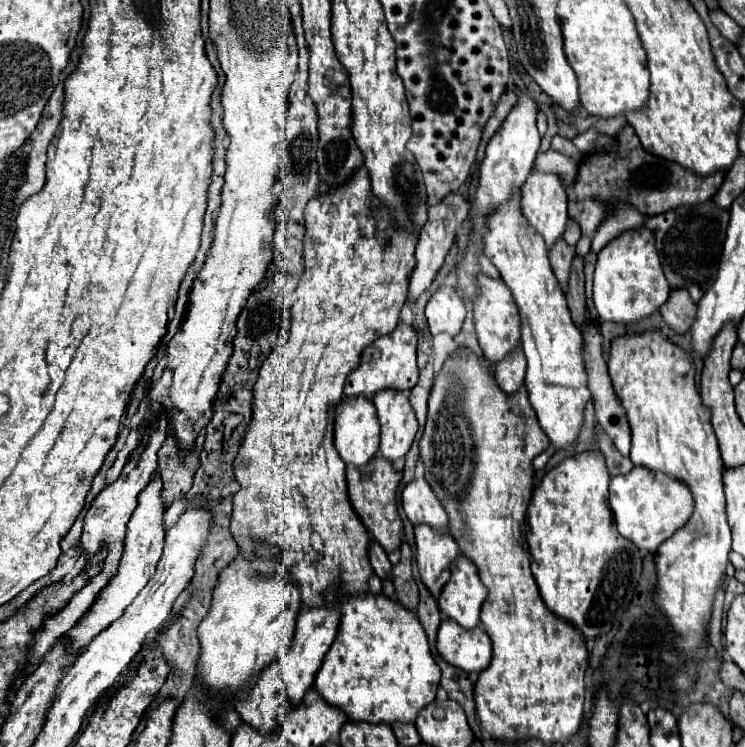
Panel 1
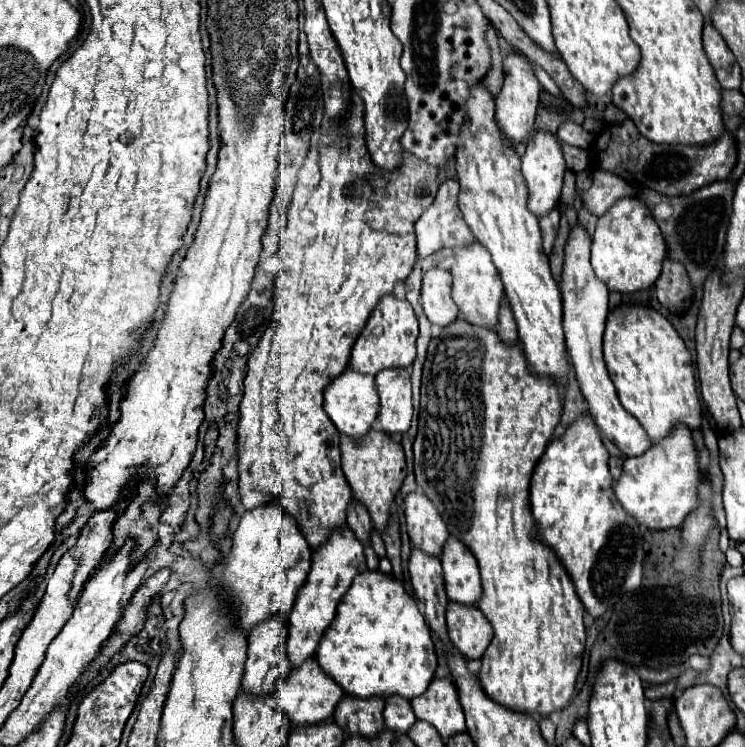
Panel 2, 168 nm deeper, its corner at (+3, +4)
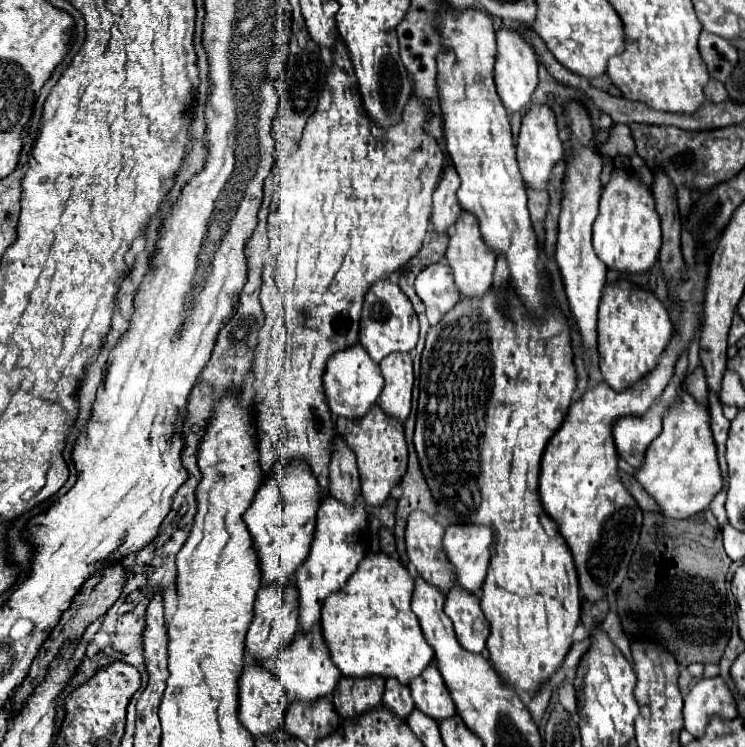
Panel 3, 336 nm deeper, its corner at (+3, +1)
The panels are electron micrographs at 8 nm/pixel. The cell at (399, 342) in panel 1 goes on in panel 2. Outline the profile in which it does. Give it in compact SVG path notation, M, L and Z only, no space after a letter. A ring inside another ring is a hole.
M387 295L373 309L365 329L361 331L355 347L351 351L349 369L363 375L377 375L383 369L407 369L415 359L415 339L417 339L417 317L407 301L397 301Z

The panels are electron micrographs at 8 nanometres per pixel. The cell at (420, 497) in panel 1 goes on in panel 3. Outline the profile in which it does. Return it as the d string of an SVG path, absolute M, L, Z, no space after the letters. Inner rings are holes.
M413 512L407 520L405 542L411 564L427 584L447 592L455 584L455 578L447 570L447 554L443 554L441 542L443 534L445 528L425 512Z

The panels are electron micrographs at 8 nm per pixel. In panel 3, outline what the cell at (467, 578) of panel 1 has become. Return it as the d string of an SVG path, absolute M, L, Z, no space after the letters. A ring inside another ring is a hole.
M451 524L445 530L443 546L449 562L455 566L457 584L467 592L477 592L489 568L493 532L489 526L477 524Z

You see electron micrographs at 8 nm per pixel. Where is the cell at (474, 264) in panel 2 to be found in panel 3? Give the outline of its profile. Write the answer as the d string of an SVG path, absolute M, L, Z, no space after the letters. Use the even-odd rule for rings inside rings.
M465 210L459 216L459 222L455 222L451 236L449 236L449 246L445 254L449 266L453 268L455 284L461 290L461 296L483 296L493 282L493 268L495 268L495 252L483 242L479 234L479 220L473 214L467 214Z

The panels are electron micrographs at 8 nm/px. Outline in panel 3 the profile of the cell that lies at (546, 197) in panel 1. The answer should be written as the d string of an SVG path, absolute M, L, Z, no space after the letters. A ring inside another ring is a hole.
M533 104L521 120L521 130L517 138L517 162L525 184L537 190L545 190L551 176L551 168L561 158L563 158L563 142L559 140L553 110L547 104Z

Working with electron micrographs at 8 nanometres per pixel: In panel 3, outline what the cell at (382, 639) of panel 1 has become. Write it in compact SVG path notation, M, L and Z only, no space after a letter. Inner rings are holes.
M383 552L367 554L359 570L351 574L339 594L331 594L323 604L321 628L329 646L331 660L343 676L395 676L409 684L433 660L433 648L427 644L419 620L411 610L415 580L407 566Z

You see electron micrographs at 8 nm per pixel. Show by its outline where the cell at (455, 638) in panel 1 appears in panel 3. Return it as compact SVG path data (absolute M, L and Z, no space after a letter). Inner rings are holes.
M453 586L445 596L445 614L455 626L459 644L469 652L481 652L489 638L489 622L481 610L479 598Z

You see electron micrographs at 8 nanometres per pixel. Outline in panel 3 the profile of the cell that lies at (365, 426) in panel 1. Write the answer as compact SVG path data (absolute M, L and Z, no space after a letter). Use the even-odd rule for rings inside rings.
M351 346L351 350L341 350L339 354L333 354L327 360L327 370L323 374L323 388L327 396L327 404L333 414L345 416L345 418L361 418L379 398L383 390L383 374L371 358L367 358L367 352L363 346Z

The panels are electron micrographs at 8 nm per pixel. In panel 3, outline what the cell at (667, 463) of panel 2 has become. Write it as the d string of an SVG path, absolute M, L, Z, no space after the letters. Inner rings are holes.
M681 390L679 406L671 406L663 416L663 430L649 444L645 462L637 470L637 480L659 502L667 518L689 518L707 510L709 502L723 488L709 408L701 406L689 392Z

